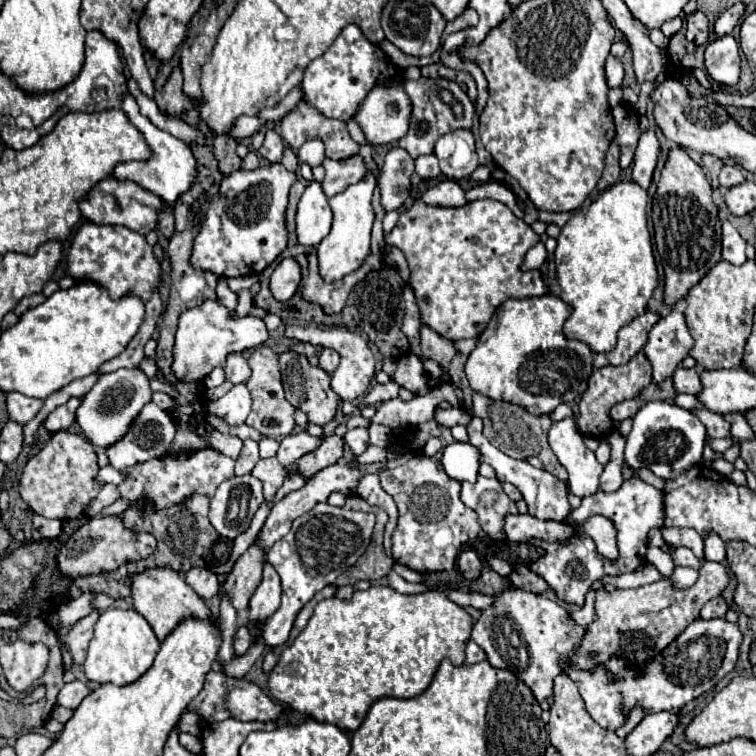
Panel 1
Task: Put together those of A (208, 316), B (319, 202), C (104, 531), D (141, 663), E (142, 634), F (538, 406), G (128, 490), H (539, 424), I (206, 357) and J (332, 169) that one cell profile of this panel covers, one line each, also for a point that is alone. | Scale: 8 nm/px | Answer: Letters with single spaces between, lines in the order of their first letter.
A I
B
C
D E
F
G
H
J

